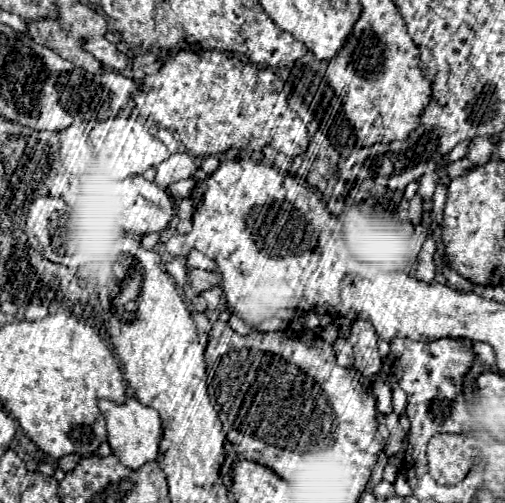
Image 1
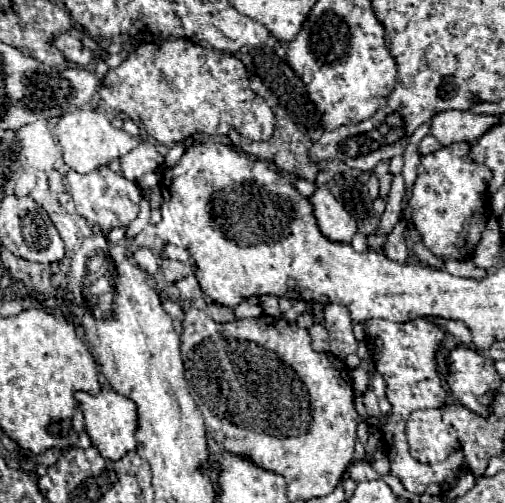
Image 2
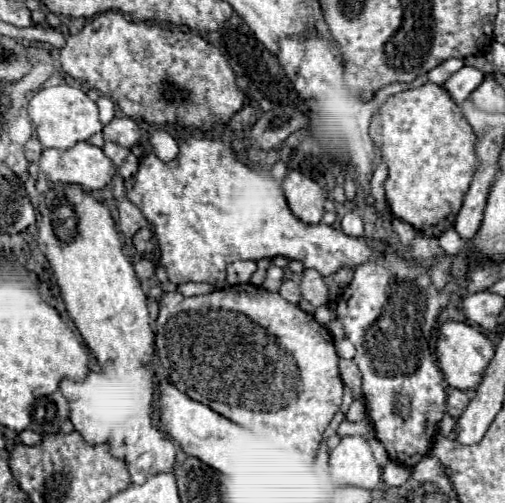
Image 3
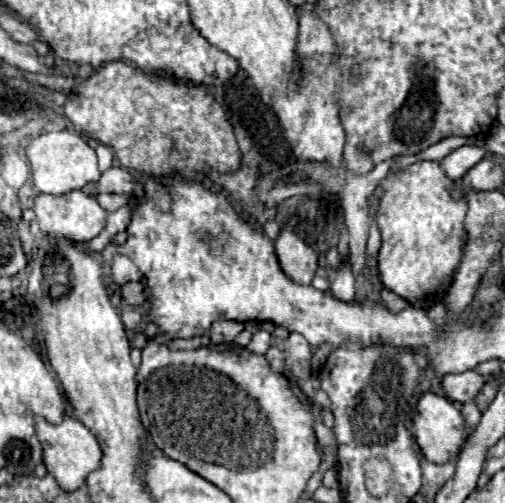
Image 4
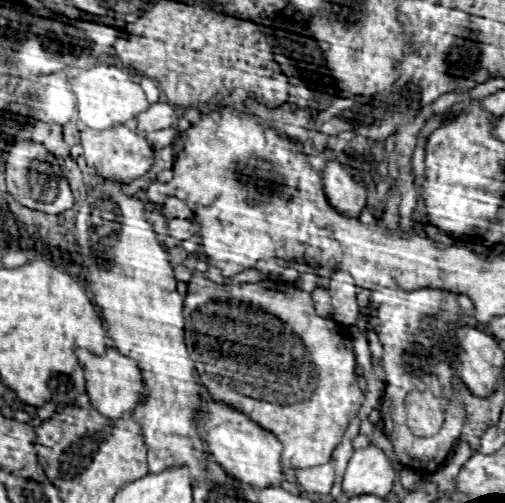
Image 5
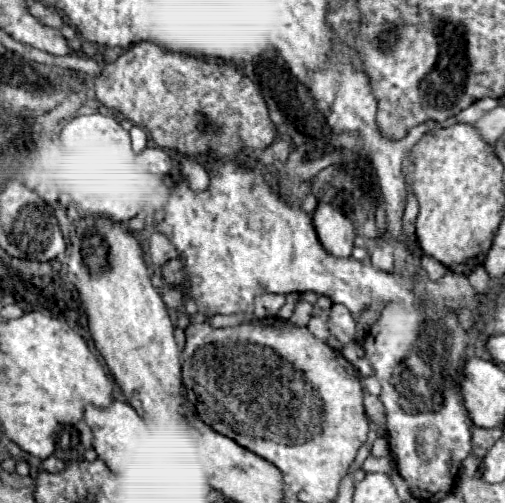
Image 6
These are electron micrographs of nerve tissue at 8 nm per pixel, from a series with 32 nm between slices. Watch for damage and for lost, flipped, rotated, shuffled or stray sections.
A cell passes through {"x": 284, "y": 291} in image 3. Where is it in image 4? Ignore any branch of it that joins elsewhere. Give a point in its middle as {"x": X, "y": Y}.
{"x": 277, "y": 360}

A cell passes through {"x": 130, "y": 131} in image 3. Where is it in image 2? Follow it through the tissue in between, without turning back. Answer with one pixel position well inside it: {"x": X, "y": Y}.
{"x": 145, "y": 158}

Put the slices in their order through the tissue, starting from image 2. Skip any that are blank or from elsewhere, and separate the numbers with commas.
2, 1, 5, 4, 6, 3

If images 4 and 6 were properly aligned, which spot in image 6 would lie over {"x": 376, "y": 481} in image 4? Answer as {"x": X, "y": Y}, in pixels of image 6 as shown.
{"x": 425, "y": 447}

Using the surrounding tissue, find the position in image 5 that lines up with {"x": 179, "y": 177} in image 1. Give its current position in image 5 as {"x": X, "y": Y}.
{"x": 160, "y": 125}

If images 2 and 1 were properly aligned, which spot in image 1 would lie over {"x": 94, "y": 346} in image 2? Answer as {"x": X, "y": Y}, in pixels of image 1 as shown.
{"x": 118, "y": 352}

